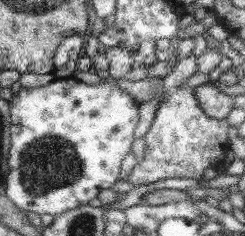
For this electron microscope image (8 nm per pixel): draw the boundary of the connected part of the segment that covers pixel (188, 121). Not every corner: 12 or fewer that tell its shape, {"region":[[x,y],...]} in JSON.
{"region":[[183,81],[159,102],[124,182],[201,180],[228,148],[225,119]]}

